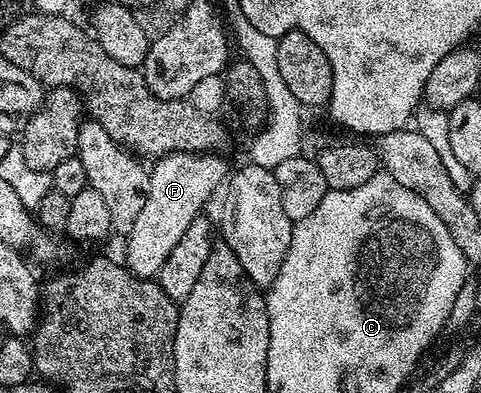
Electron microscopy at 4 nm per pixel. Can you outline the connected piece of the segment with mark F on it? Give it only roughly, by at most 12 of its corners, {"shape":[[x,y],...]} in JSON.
{"shape":[[173,152],[125,239],[139,279],[158,276],[228,182],[219,153]]}

